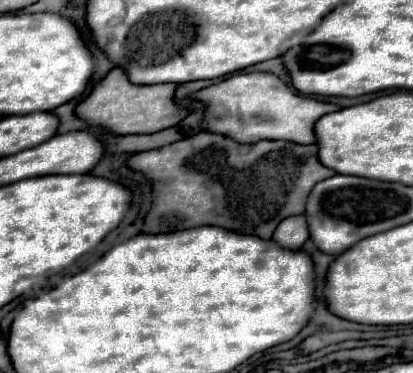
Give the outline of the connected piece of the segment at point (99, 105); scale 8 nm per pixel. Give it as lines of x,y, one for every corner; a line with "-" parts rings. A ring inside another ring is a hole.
116,67
76,107
76,113
78,113
78,117
88,119
88,123
104,125
112,133
118,133
118,135
156,133
156,131
178,125
188,115
188,109
178,105
174,99
176,89
178,89
178,85
174,85
174,83
134,85
134,83
130,83
130,79
126,79
126,71

